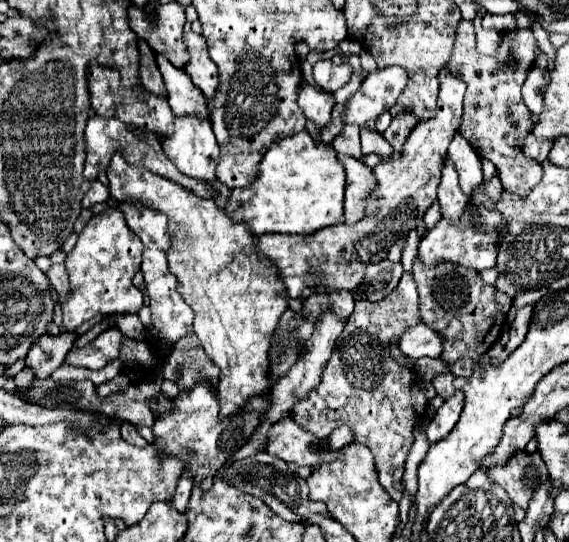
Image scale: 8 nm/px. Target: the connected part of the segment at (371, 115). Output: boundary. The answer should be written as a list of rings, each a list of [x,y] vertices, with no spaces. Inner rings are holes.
[[[386,67],[374,73],[368,73],[356,95],[344,103],[344,123],[366,125],[368,121],[386,113],[406,87],[406,75],[400,67]]]

